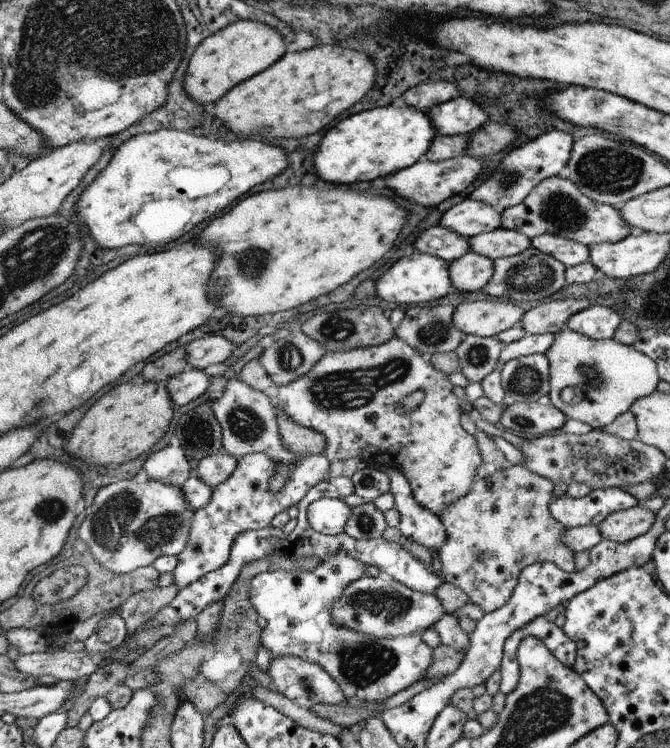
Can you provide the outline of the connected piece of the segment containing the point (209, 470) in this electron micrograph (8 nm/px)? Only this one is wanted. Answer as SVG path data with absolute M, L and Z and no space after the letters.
M226 452L205 456L196 467L197 477L211 489L222 484L235 472L238 460Z

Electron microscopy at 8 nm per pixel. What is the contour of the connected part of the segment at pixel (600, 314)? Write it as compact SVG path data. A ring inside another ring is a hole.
M592 306L573 314L565 327L588 338L612 339L622 318L611 308Z

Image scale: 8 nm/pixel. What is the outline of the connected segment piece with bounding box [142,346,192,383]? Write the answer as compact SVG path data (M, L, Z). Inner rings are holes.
M184 346L164 354L162 358L154 360L154 362L148 362L144 366L144 376L145 381L152 381L159 383L166 381L173 376L179 375L181 372L192 369L186 360L186 352L184 352Z

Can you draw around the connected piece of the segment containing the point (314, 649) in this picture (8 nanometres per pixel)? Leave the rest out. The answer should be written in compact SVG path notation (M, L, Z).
M338 551L310 572L294 571L287 567L284 570L268 571L255 576L249 584L249 597L260 617L267 620L267 626L261 632L261 644L271 654L272 659L280 657L298 657L309 663L319 664L348 697L356 695L360 700L368 702L382 701L394 696L400 690L412 686L414 682L424 679L431 667L432 651L418 634L396 637L393 639L377 639L363 635L352 629L339 627L331 618L332 603L342 594L351 582L364 576L367 566Z

